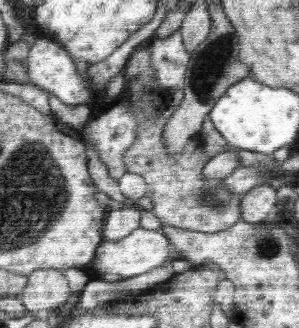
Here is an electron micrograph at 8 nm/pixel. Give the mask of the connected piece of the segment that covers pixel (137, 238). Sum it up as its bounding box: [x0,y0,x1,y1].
[91,226,176,279]

